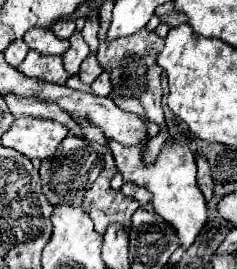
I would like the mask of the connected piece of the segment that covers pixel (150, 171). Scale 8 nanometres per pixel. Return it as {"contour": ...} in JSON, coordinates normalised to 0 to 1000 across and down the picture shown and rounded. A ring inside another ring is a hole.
{"contour":[[[456,520],[464,558],[481,572],[481,602],[498,639],[515,639],[532,677],[565,677],[608,691],[624,714],[641,714],[641,758],[650,758],[650,788],[667,803],[684,803],[734,855],[751,877],[751,914],[793,929],[819,892],[835,885],[835,870],[852,862],[852,848],[878,825],[878,773],[869,773],[869,743],[861,721],[844,714],[835,684],[827,684],[827,602],[819,602],[819,572],[759,535],[734,535],[717,550],[684,550],[667,595],[616,625],[599,610],[599,550],[591,543],[506,543],[481,520]]]}

